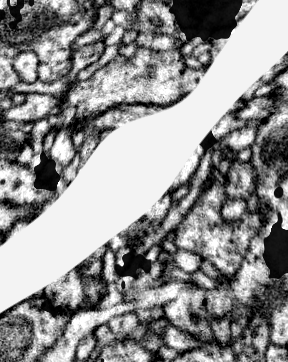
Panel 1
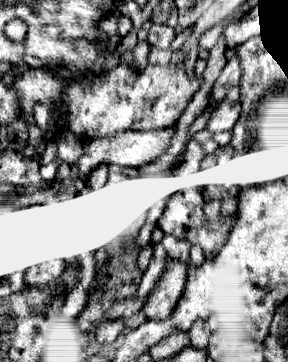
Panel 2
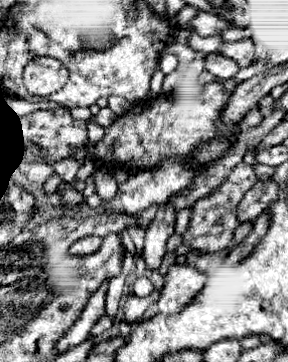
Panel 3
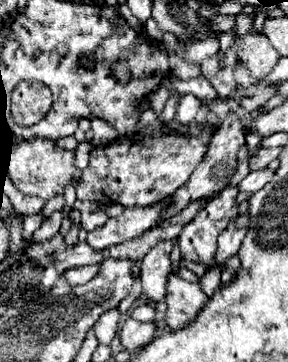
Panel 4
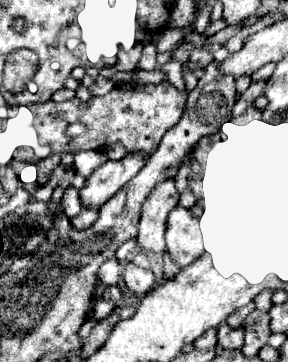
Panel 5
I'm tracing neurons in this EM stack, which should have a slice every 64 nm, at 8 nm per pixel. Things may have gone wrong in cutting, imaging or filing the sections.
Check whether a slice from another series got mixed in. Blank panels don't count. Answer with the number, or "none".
none

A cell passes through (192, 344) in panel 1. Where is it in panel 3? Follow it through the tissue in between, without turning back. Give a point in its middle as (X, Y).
(186, 361)

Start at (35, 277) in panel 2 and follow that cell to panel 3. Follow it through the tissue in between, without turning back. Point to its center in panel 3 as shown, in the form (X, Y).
(89, 245)

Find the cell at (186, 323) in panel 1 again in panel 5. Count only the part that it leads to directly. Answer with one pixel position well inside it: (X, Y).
(188, 236)

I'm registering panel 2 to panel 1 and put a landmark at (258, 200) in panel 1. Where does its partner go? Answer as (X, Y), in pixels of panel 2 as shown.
(248, 193)

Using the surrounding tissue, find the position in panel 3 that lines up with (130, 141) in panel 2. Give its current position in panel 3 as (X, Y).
(177, 163)

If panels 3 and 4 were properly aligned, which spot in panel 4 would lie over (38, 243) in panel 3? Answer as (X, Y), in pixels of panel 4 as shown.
(32, 269)

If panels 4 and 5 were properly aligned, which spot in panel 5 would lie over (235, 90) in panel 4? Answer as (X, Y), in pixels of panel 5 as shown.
(226, 26)

